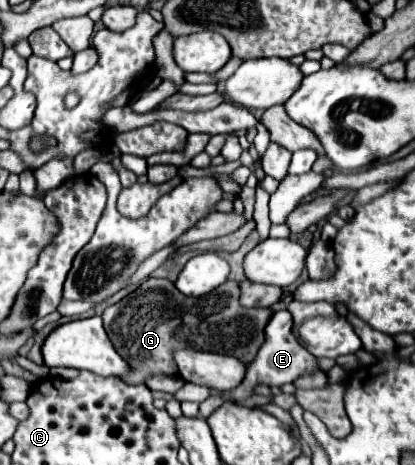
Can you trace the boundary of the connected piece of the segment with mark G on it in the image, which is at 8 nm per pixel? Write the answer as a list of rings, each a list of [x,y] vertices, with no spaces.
[[[150,277],[148,281],[144,281],[134,293],[130,293],[128,297],[124,297],[122,301],[118,301],[116,305],[110,305],[104,313],[104,329],[110,337],[110,341],[114,343],[116,353],[130,365],[130,373],[126,373],[126,377],[120,377],[126,383],[144,383],[146,377],[158,375],[158,373],[166,373],[166,375],[176,375],[176,361],[174,361],[174,349],[198,349],[198,351],[214,351],[214,353],[224,353],[224,355],[232,355],[236,359],[240,359],[244,365],[248,365],[258,349],[264,343],[264,327],[270,321],[270,317],[274,315],[274,311],[268,309],[244,309],[238,303],[240,297],[240,289],[238,289],[238,281],[224,281],[218,289],[210,291],[208,295],[194,299],[194,297],[186,297],[182,295],[172,281],[168,279],[154,279]]]

